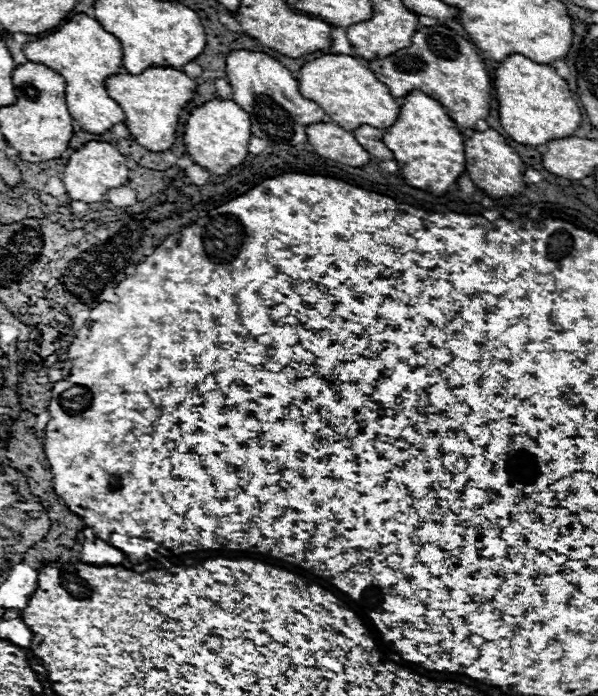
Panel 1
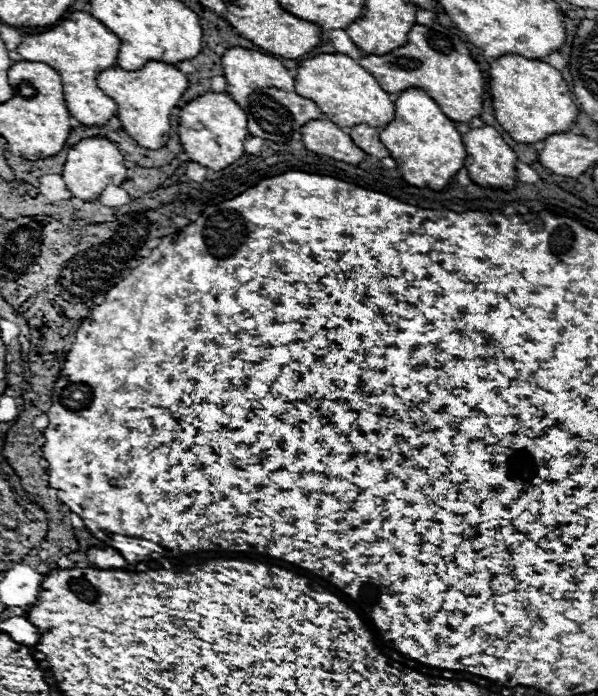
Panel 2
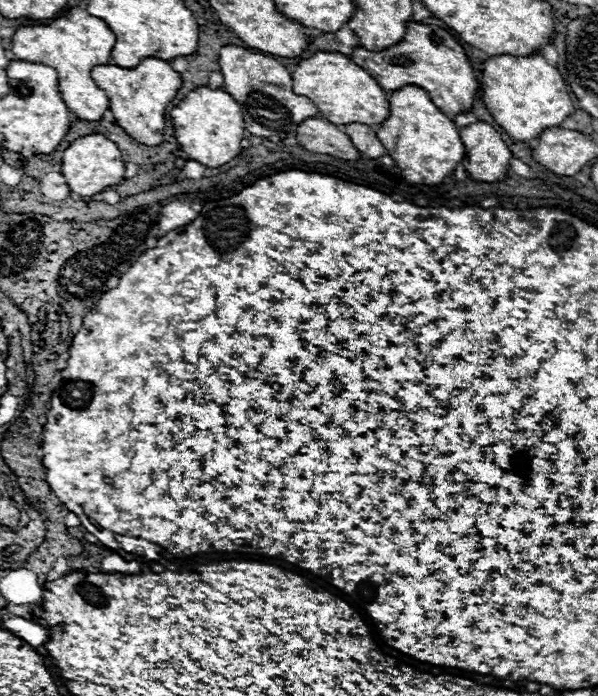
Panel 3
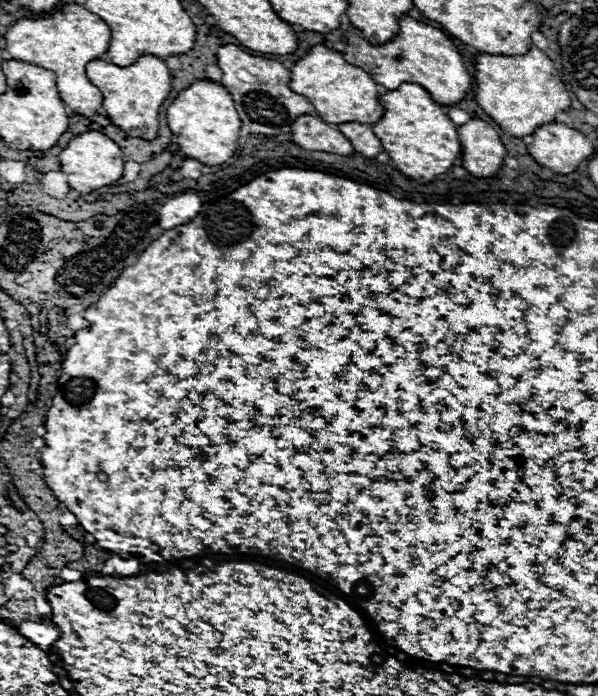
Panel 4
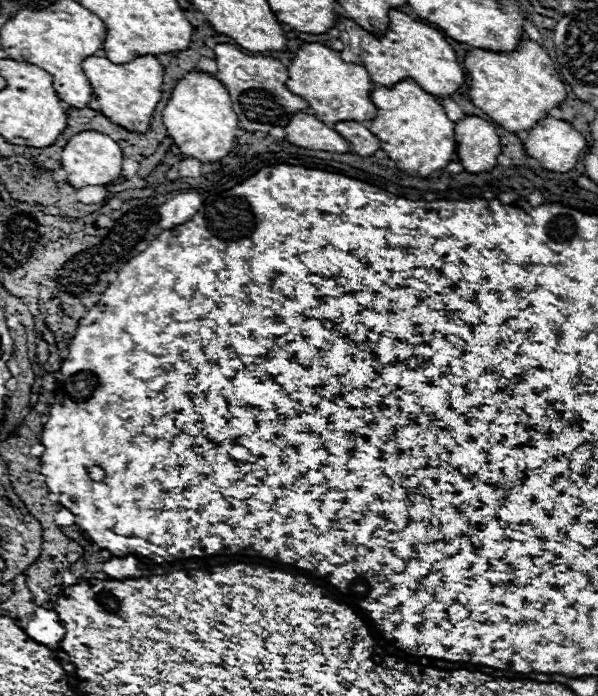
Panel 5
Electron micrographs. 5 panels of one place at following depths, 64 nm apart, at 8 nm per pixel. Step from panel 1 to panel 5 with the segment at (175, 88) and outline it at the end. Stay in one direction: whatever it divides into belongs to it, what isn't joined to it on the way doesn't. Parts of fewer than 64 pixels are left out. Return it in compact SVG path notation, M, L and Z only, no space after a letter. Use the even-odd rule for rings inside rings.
M90 56L84 60L82 68L94 88L98 110L106 118L114 120L114 124L122 124L128 132L146 132L146 128L150 128L150 120L162 98L164 86L164 66L156 56L138 56L128 64L112 64L104 56Z

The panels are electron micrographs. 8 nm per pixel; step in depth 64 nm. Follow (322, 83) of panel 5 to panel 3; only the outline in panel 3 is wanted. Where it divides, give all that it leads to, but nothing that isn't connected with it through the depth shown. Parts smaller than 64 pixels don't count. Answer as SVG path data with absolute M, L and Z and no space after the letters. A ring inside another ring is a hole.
M316 52L312 58L300 60L292 74L292 88L296 94L310 98L320 114L336 126L352 124L354 120L374 126L388 120L390 114L388 96L378 82L340 52Z

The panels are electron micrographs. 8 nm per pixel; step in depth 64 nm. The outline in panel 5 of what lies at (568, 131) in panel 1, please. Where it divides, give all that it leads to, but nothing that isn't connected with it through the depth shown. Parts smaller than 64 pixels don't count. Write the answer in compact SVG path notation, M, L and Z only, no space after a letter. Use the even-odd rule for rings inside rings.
M524 38L520 44L522 46L518 50L508 54L470 50L464 60L464 68L470 80L468 92L474 106L478 106L496 124L512 134L534 128L538 120L546 118L552 108L558 108L566 100L564 82L560 82L554 62L546 50L528 38Z

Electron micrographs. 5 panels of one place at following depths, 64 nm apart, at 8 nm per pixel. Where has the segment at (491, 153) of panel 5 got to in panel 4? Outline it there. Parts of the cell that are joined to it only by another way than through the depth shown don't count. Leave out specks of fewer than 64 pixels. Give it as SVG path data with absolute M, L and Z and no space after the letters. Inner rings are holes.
M470 120L458 128L462 166L476 178L492 178L508 156L498 132L484 120Z

